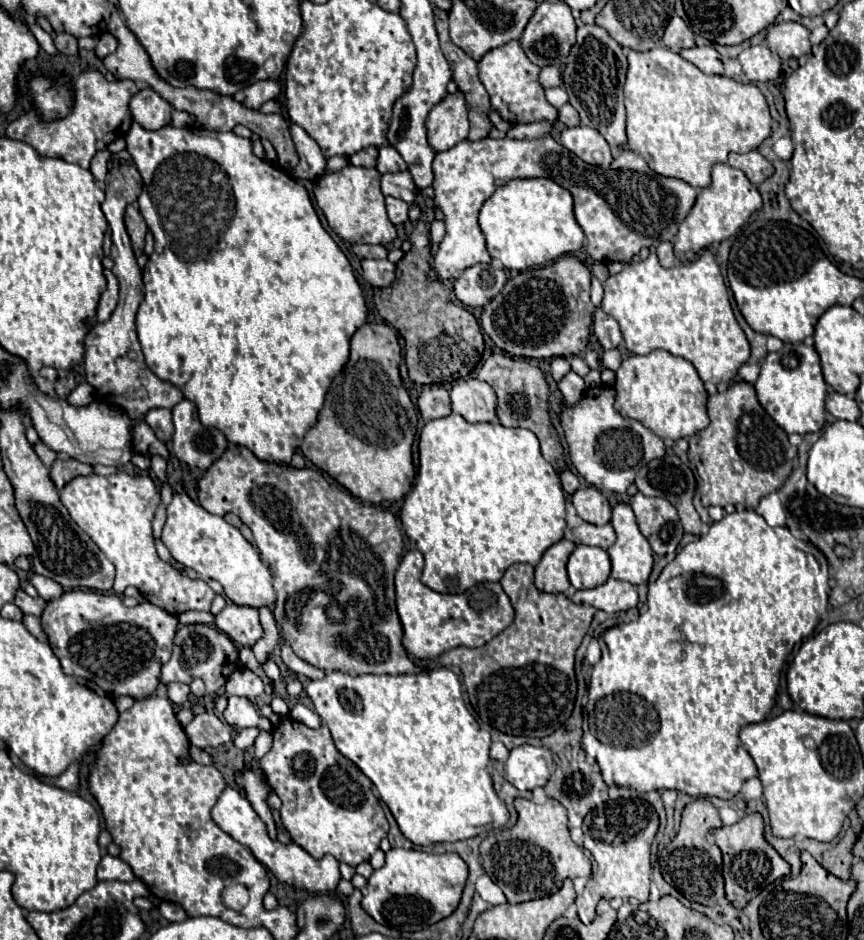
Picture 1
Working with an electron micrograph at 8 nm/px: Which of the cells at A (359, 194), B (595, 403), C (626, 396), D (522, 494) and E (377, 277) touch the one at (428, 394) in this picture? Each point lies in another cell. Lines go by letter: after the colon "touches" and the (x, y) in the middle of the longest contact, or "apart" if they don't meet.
A: apart
B: apart
C: apart
D: touches (439, 417)
E: apart

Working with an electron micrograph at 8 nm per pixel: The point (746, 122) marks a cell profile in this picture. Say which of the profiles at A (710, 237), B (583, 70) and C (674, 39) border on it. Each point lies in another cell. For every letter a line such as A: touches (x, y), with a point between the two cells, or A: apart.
A: touches (710, 174)
B: touches (625, 123)
C: touches (669, 48)

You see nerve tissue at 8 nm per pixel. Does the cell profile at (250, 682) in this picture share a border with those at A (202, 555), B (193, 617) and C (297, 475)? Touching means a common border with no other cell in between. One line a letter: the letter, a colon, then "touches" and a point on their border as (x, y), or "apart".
A: apart
B: apart
C: apart

